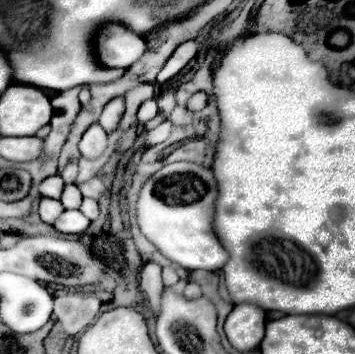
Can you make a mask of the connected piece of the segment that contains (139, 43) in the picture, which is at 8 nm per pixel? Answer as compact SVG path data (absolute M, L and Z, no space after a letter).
M108 23L98 37L98 55L106 67L128 69L146 51L146 41L122 23Z

